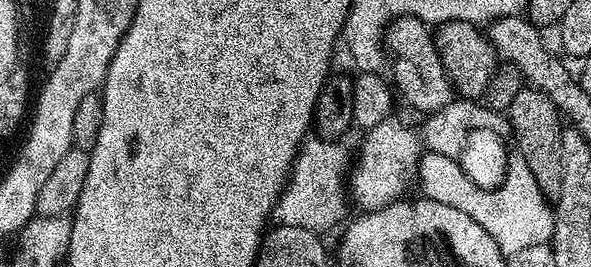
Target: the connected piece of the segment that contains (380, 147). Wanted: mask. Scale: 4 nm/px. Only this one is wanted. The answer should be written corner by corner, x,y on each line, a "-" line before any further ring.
397,116
383,119
375,128
371,128
361,142
361,151
355,154
351,173
347,178
347,190
352,201
362,207
362,211
378,210
387,204
398,201
401,194
416,179
417,166
421,163
423,143
418,131
413,130

